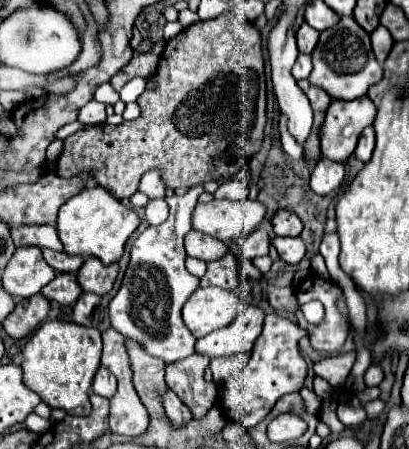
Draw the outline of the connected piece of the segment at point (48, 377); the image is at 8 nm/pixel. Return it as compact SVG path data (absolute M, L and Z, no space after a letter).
M50 320L44 322L22 350L24 382L34 390L50 408L62 408L68 414L88 416L90 400L88 390L100 368L102 336L92 326L80 326L74 322Z

